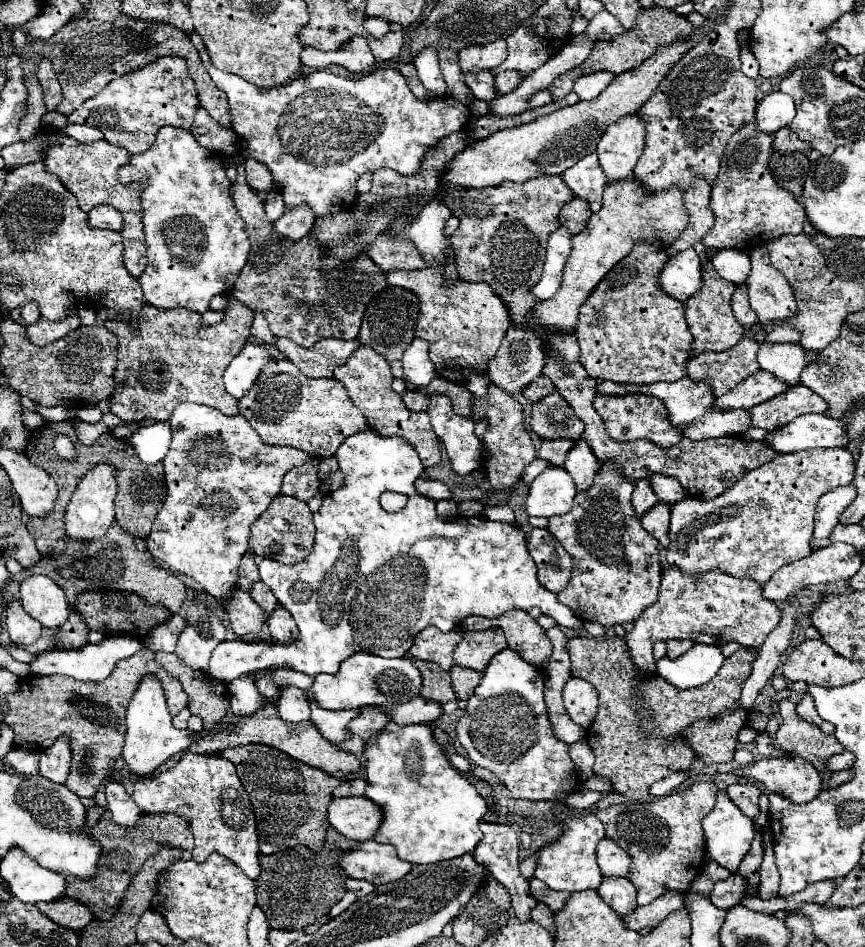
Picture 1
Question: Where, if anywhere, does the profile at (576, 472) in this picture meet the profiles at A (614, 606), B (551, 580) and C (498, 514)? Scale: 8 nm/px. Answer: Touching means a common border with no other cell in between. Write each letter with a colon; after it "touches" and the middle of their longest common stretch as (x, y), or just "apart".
A: touches (592, 481)
B: apart
C: apart

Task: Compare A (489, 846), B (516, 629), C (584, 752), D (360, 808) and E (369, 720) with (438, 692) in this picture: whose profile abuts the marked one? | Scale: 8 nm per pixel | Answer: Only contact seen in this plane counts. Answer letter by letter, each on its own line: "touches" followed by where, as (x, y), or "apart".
A: apart
B: apart
C: apart
D: apart
E: apart

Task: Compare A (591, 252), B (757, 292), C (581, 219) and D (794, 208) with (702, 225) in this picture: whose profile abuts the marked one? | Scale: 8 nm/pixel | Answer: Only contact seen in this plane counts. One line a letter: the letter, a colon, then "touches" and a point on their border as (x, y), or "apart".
A: touches (687, 223)
B: apart
C: apart
D: touches (711, 212)

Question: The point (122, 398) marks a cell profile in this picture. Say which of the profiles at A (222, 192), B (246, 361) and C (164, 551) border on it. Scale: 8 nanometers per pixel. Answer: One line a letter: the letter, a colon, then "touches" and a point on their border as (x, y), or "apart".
A: touches (173, 308)
B: touches (223, 381)
C: touches (201, 404)

